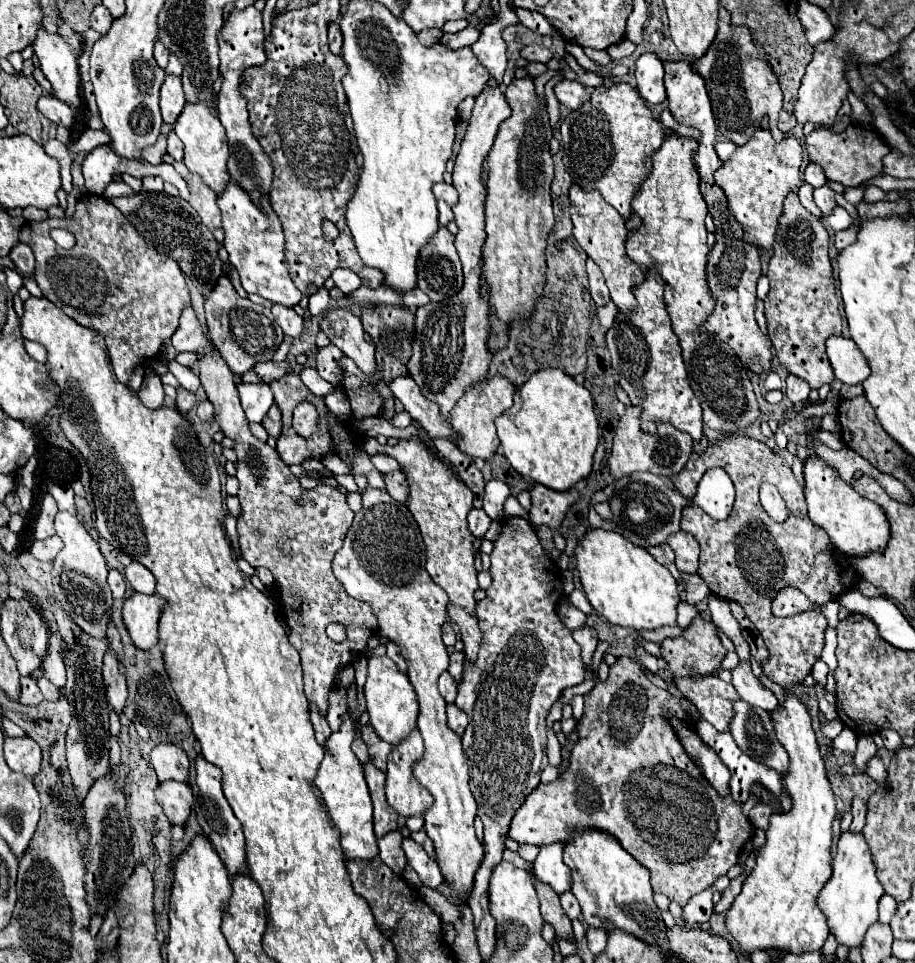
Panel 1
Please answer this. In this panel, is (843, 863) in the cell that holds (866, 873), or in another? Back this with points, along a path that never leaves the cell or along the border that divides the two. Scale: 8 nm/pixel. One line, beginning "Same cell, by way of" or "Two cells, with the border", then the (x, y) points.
Same cell, by way of (866, 878)

